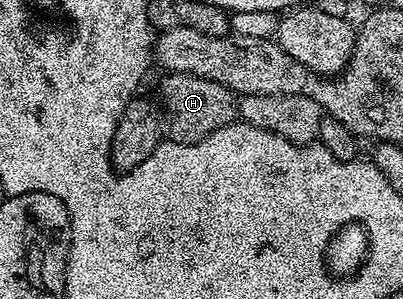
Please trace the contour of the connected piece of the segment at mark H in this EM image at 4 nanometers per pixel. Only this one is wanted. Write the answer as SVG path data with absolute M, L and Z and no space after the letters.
M174 72L163 77L160 84L160 96L164 99L162 112L166 117L166 128L172 131L171 143L197 144L202 142L214 130L233 123L238 116L237 97L226 86L210 78L198 78L190 74Z

